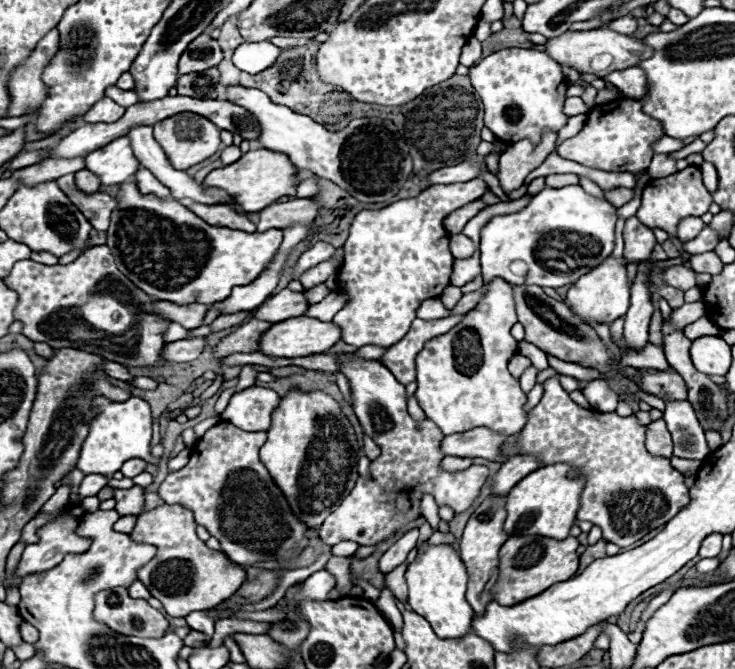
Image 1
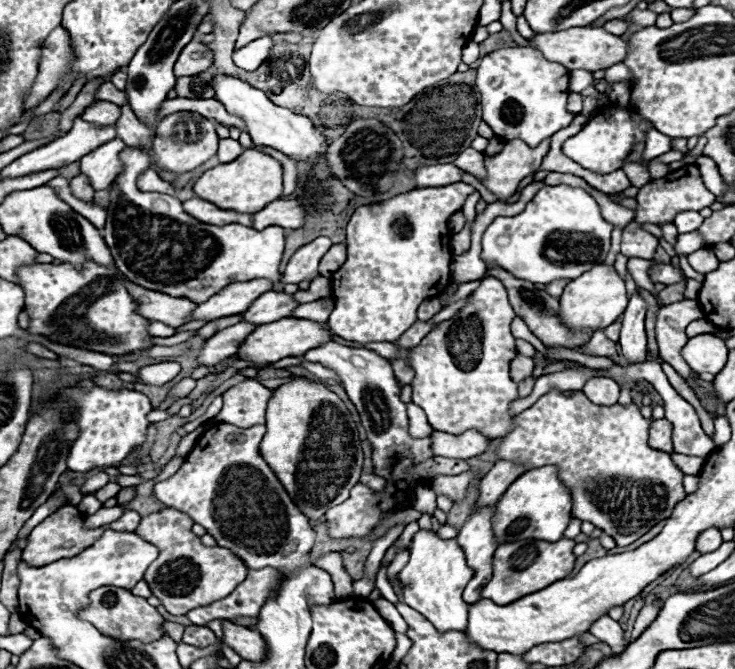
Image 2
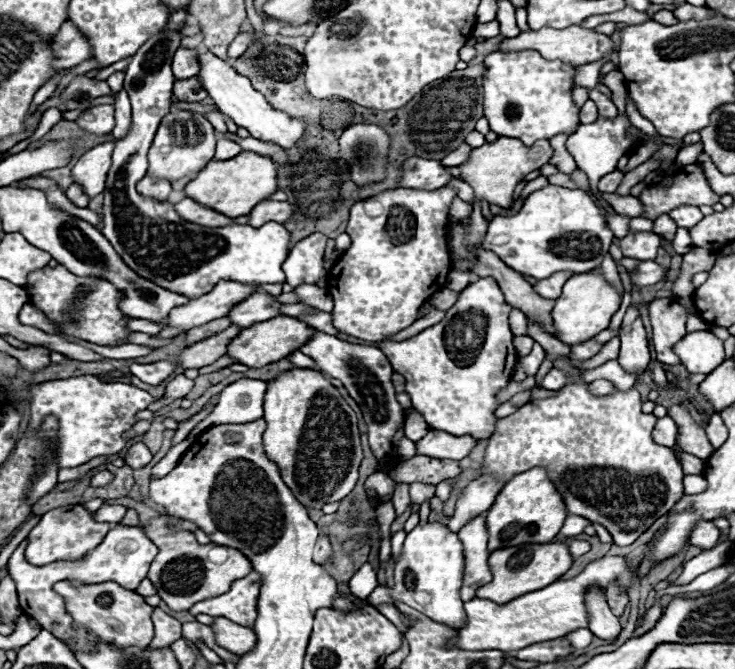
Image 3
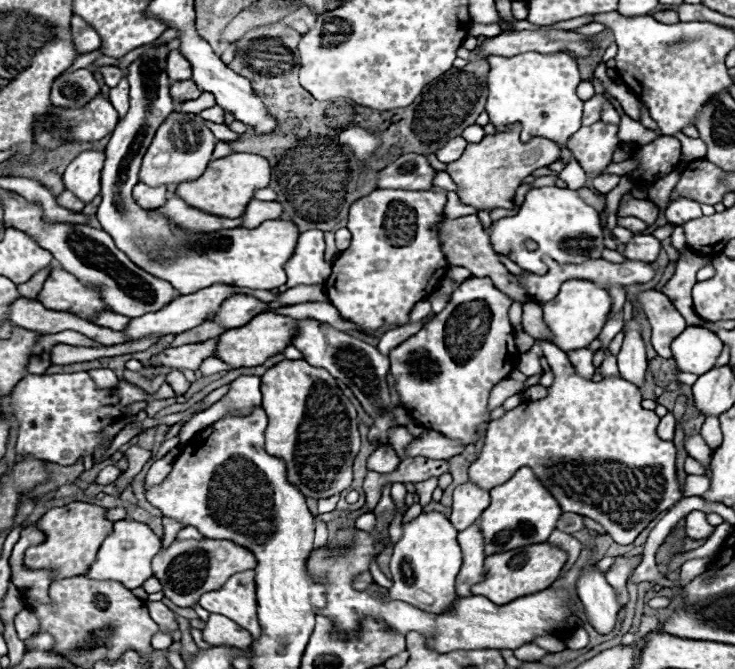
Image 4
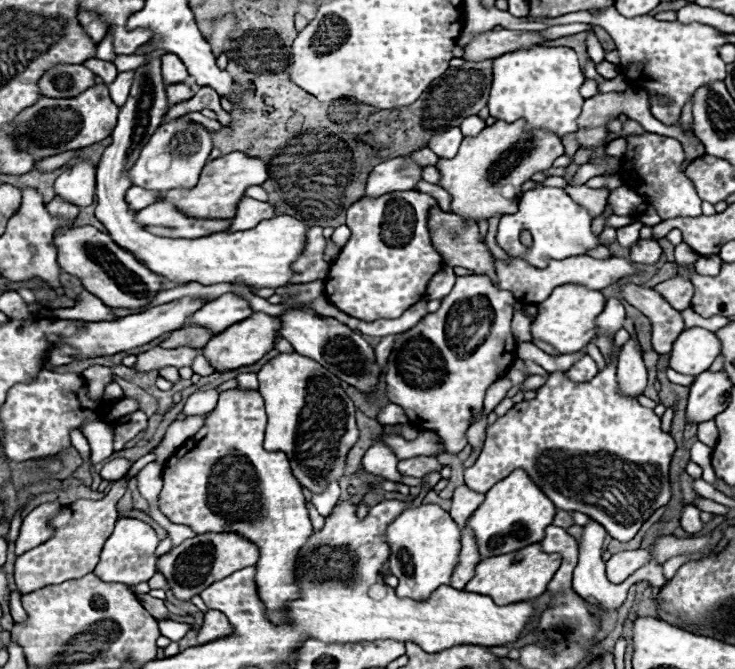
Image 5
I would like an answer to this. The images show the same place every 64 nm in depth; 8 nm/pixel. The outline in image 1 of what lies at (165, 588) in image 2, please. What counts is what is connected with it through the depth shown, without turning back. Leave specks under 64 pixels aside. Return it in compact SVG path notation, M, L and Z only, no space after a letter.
M158 506L138 516L130 538L156 546L156 556L138 570L138 580L148 592L164 604L164 610L174 618L184 618L196 610L208 610L228 600L242 584L246 572L230 566L226 554L210 550L196 536L196 520L184 506Z

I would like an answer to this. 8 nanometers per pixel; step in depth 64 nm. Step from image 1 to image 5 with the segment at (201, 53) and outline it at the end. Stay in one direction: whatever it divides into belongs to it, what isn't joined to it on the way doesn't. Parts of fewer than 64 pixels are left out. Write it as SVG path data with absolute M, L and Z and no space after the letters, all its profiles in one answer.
M164 54L162 56L162 76L166 84L176 84L176 82L184 82L188 78L188 72L186 72L184 62L180 62L176 54Z

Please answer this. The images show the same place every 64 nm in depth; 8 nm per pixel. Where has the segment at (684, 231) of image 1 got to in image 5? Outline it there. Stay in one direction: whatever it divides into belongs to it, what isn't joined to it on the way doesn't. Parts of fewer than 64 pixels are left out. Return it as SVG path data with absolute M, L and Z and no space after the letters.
M644 134L632 136L626 140L628 150L622 160L622 180L626 186L632 186L646 202L656 206L662 220L670 218L696 218L702 216L700 198L684 174L684 150L682 144L668 136Z

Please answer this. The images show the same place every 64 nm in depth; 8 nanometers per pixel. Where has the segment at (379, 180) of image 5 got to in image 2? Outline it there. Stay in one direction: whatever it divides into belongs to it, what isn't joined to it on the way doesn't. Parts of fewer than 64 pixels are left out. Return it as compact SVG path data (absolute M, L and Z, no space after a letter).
M434 164L434 166L422 166L416 170L416 184L420 188L434 188L444 184L462 182L464 170L454 164Z

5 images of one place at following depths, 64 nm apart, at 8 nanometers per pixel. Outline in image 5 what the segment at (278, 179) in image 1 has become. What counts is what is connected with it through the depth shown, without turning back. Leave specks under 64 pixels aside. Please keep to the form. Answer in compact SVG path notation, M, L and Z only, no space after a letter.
M232 152L226 156L220 156L212 162L208 162L200 174L200 180L196 186L184 190L176 188L170 190L164 200L172 202L178 210L194 216L194 218L232 218L236 214L236 208L240 200L246 194L246 188L250 186L262 186L268 178L268 166L254 156L246 156L242 152Z

